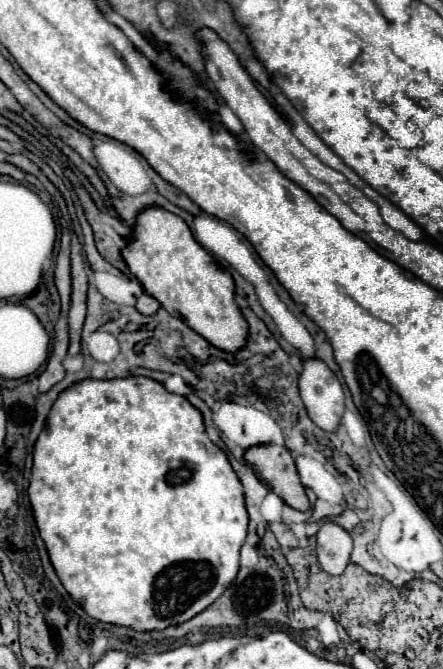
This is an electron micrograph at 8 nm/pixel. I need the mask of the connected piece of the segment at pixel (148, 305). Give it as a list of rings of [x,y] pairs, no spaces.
[[[144,292],[144,294],[138,298],[138,302],[136,302],[136,310],[142,312],[142,314],[154,314],[158,308],[160,308],[158,300],[152,298],[152,296],[146,294],[146,292]]]

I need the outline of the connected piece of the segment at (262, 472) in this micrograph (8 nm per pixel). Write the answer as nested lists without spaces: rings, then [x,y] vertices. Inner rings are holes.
[[[252,446],[246,450],[244,460],[252,466],[256,476],[272,488],[284,502],[296,510],[308,510],[308,496],[300,482],[296,464],[284,446]]]

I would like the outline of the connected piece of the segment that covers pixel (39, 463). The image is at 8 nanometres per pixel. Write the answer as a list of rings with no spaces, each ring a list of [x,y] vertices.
[[[128,376],[116,380],[80,380],[58,396],[48,414],[44,430],[46,432],[42,432],[34,444],[34,466],[28,498],[40,536],[48,548],[52,566],[62,586],[92,618],[128,626],[140,632],[164,630],[168,626],[182,624],[206,610],[234,582],[238,574],[238,552],[246,540],[248,526],[244,490],[228,462],[228,456],[210,442],[200,410],[194,408],[184,396],[172,394],[164,388],[164,384],[144,376]]]

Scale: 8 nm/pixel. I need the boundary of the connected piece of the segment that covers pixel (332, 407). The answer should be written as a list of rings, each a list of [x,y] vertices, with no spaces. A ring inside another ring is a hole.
[[[304,358],[298,390],[310,420],[326,432],[336,430],[344,414],[344,392],[326,362],[320,358]]]

